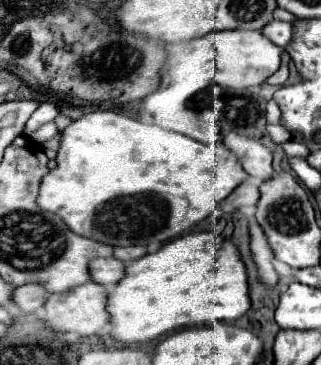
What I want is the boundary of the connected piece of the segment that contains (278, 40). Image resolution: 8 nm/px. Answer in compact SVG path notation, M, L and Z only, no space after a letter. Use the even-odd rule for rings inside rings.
M272 20L270 24L264 26L264 36L268 40L272 40L276 46L286 46L292 38L292 24L290 22L280 22L280 20Z

